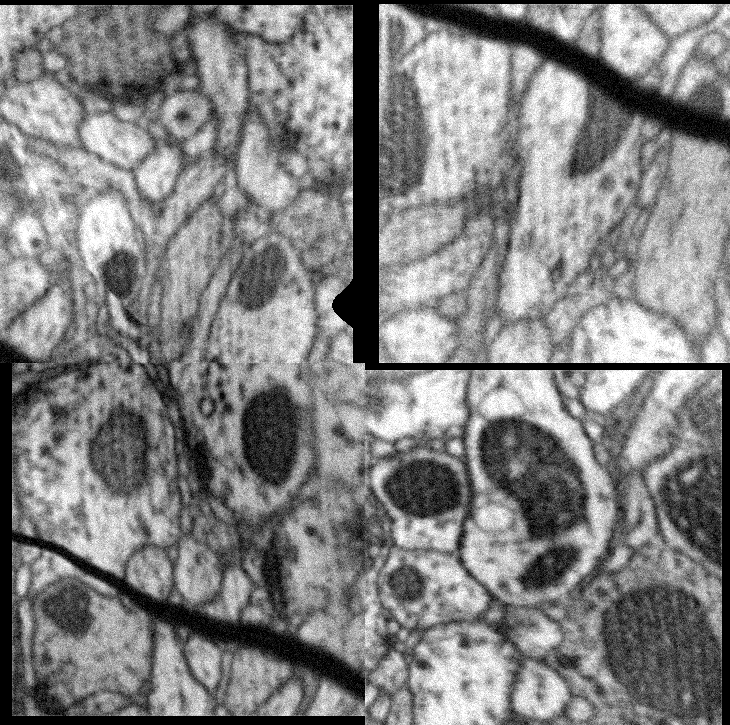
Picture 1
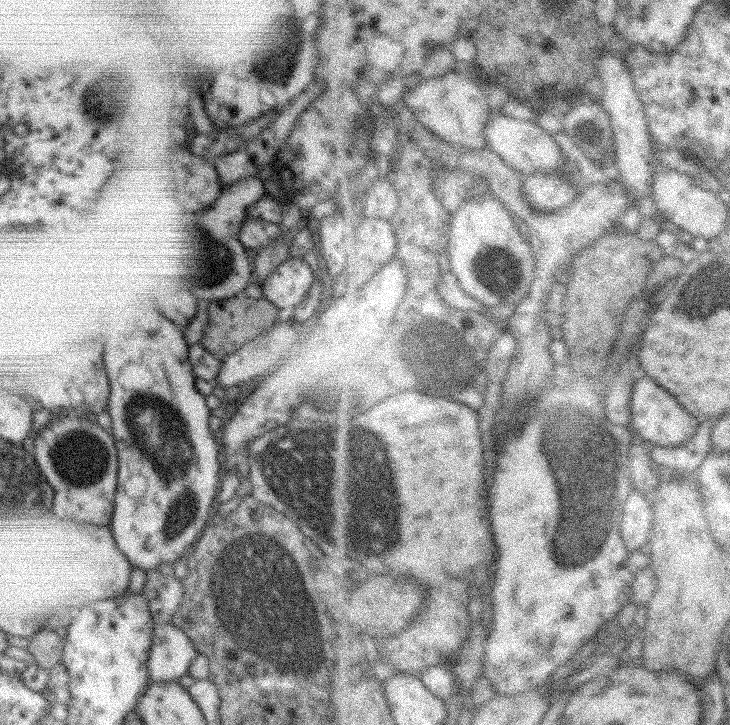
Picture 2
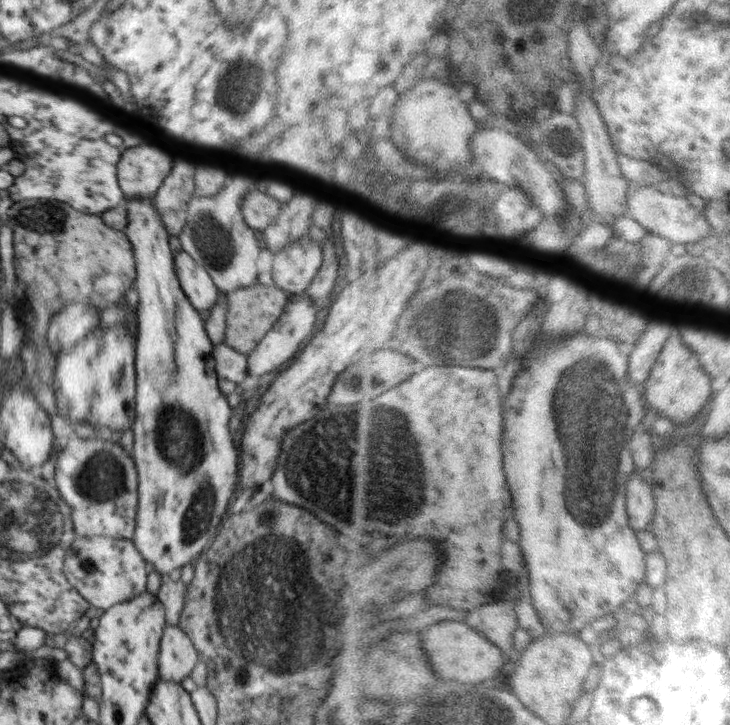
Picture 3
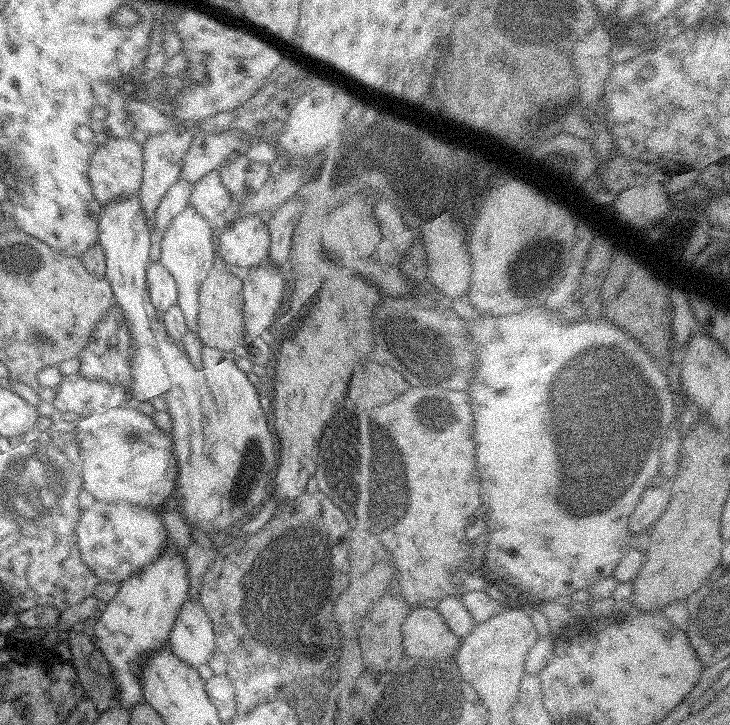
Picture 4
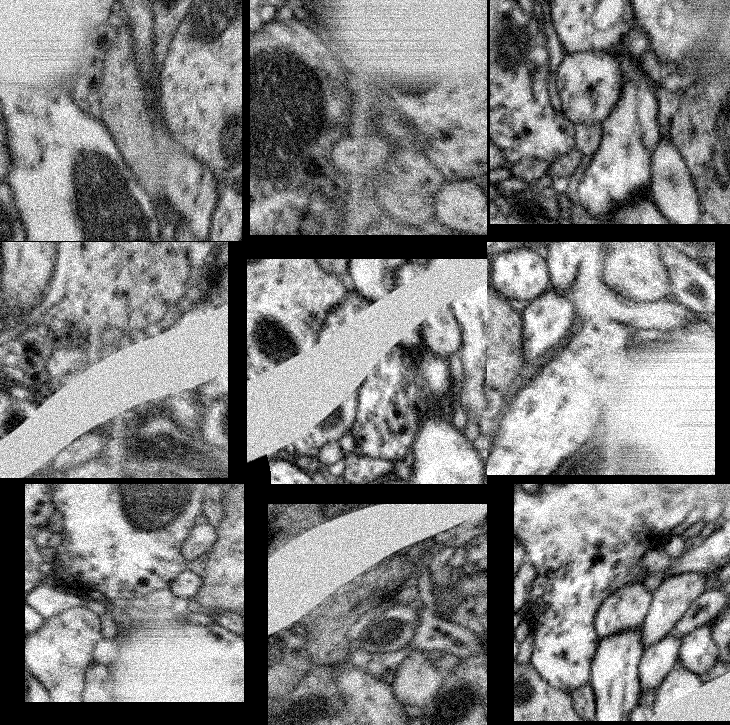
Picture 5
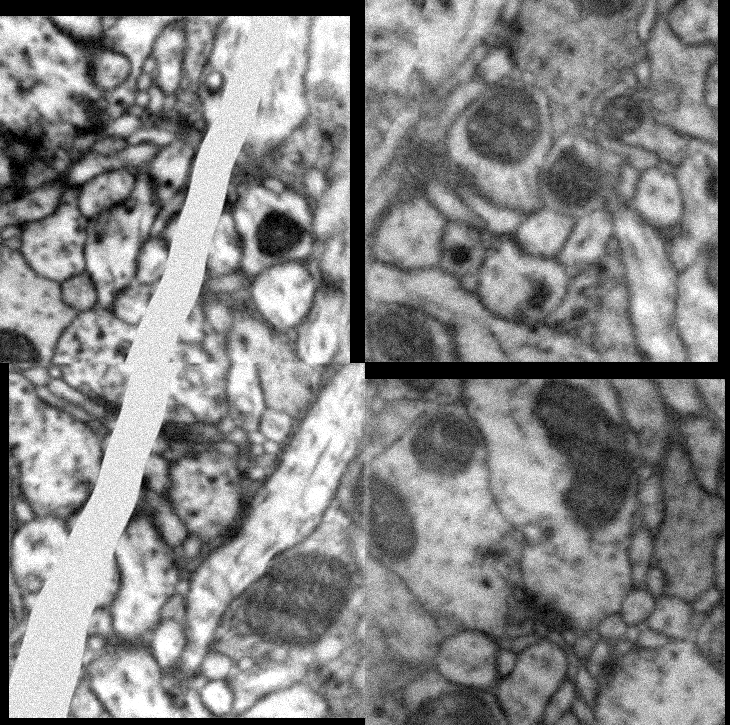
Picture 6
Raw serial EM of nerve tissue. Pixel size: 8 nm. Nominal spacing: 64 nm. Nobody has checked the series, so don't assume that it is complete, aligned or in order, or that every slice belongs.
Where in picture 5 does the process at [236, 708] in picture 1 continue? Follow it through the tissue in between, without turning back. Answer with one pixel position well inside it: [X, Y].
[494, 352]

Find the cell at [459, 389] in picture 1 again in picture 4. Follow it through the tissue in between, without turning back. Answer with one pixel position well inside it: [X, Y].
[93, 399]

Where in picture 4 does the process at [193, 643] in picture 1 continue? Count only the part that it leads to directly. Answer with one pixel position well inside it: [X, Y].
[161, 287]

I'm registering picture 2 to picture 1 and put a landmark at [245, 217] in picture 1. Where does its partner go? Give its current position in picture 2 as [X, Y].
[673, 238]

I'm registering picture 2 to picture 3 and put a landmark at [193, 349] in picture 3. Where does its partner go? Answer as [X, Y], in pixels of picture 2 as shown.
[170, 356]

